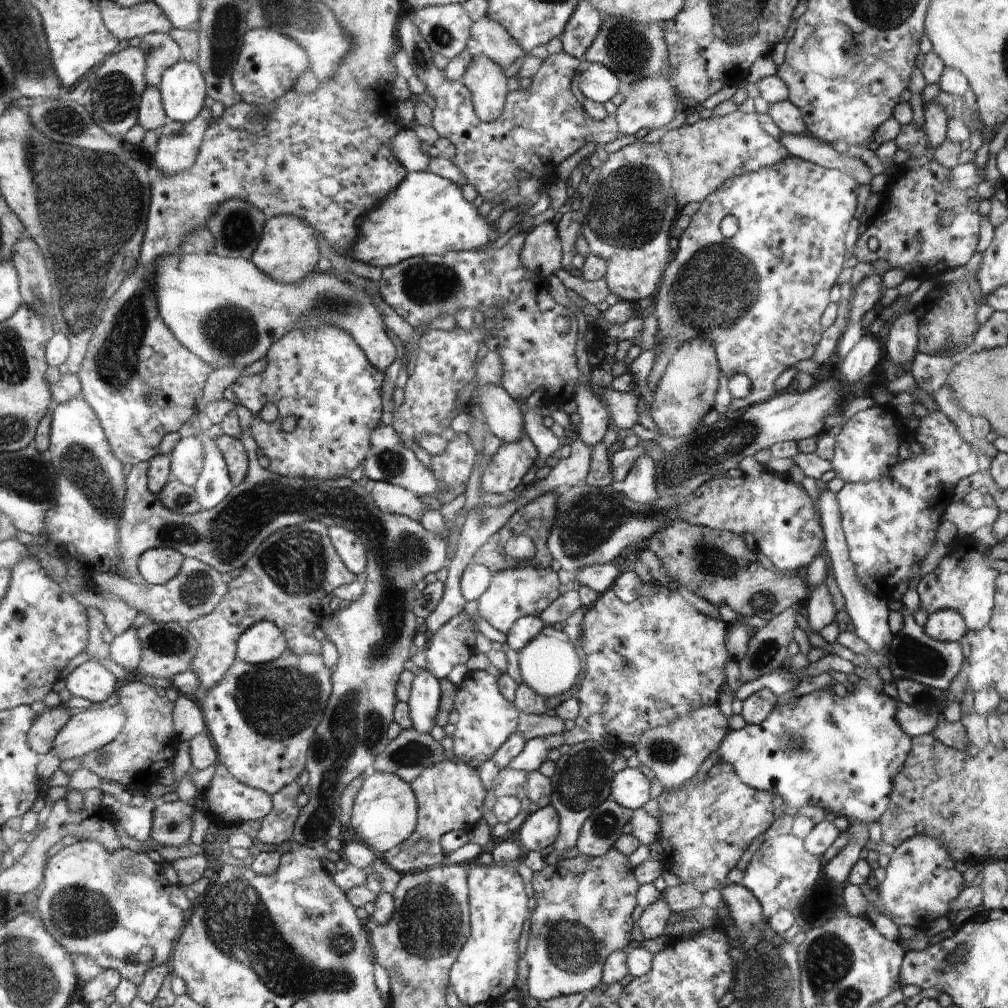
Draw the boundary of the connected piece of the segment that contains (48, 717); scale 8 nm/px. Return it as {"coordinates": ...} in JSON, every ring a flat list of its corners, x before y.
{"coordinates":[[68,706,60,708,47,707,39,716,34,728,30,730,29,743,30,748,39,752,42,756,53,751,54,742,58,736,65,730,66,724,73,720,75,711]]}

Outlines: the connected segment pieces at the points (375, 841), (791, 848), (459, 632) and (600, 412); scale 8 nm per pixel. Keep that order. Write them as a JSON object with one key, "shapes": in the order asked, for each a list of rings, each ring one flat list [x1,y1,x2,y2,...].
{"shapes":[[[369,771,364,774,362,786,358,790,358,794,354,797,349,826,357,833,359,840,368,845,377,854,381,854,392,850,392,848,396,848,413,834,417,828,419,810,416,793,413,791,413,785,411,783,407,783,401,777,394,776,394,774]],[[792,833,778,835,760,844,760,848,754,852,752,860,743,872,744,877,739,884,754,893,760,902,762,913,769,919,780,909,797,911,800,898,816,882,822,865,821,858,816,858,807,851,803,840,796,838]],[[462,611,460,614,453,616,438,632,435,632,428,640,428,644,411,657,412,662,421,670,428,670,438,680,446,678,458,664,465,664,472,654,476,654,476,634,482,632,490,642,507,642,507,635,496,630,492,624,488,624,482,616,472,620,470,616]],[[584,379,577,387,574,399,580,415,580,424,577,428,578,439,582,440,588,448,594,448,604,438,610,426,606,407,591,389,591,384]]]}

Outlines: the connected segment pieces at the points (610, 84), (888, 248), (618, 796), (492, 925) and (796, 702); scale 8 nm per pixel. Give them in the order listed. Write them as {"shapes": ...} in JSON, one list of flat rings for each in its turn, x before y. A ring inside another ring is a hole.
{"shapes":[[[591,63,588,70,581,72,578,80,579,88,585,98,604,104,620,92,620,84,615,74,606,66]],[[915,121,901,126,898,137,895,138,898,149,910,152,910,158,904,162,904,169,898,174,892,174,888,186,880,193,881,204,876,214,869,220,866,232,859,237,854,237,851,255,857,262,875,262,884,260,891,268,902,270,906,277,917,278,920,282,938,278,942,273,954,266,965,266,965,264,976,253,976,245,980,237,980,219,982,216,990,216,992,210,992,198,980,198,975,190,966,188,964,191,956,190,946,182,946,176,950,170,942,168,933,158,933,150,927,146,925,131,919,128],[975,203,978,208,976,211,970,209,970,204],[946,208,953,208,957,214,954,222,950,226,942,228,938,226,938,220,942,220,942,212]],[[627,767,613,775,611,798,632,811,640,809,650,798,650,782,642,774,642,768]],[[516,864,474,866,470,869,468,883,473,934,470,944,464,944,450,968,450,986,463,1005,476,1006,502,998,518,982,516,942,528,918,528,898]],[[860,680,862,684,858,684,858,688,851,688,845,697,838,696,835,692,828,692,828,690,818,690,812,693,792,698,792,702,788,706,780,706,774,709,760,724,748,724,740,730,732,730,724,742,718,747,719,760,721,762,728,762,733,764,737,771,737,775,750,788,763,790,766,792,774,792,777,796,781,796,784,800,785,806,794,806,799,810,802,806,818,806,825,810,826,814,832,813,836,817,844,816,853,822,864,822,864,824,872,824,881,818,882,814,886,812,888,804,890,804,890,794,894,790,894,782,896,782,897,775,902,769,902,764,908,757,908,752,911,748,911,738,902,730,900,722,897,720,897,702,894,697,882,692,878,686,866,681]]]}

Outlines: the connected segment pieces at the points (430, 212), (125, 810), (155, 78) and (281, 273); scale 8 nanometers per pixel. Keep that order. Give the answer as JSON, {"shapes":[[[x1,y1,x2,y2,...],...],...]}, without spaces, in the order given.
{"shapes":[[[416,171,410,173,410,180,406,180,402,188,394,188,394,196,390,196,390,200,386,200,386,204,382,204,378,212,369,212,362,220,362,236,357,236,357,242,353,244,349,255,352,260,372,266,393,267,403,260,414,257,443,255,450,251,480,251,496,238,492,224,480,216,472,201,464,199,461,187,454,184,454,181,436,176,433,172]],[[105,794,103,805,111,808,117,814,120,825,124,827,130,836,138,838,140,842,148,842,153,838,154,812,159,801,150,800,147,797,143,805,119,803,116,796]],[[164,32,145,36,140,46,146,52,146,56,149,56,149,70,146,72,146,78,150,85,160,88,168,69,174,68,184,59,184,51,170,34]],[[278,215,267,219,260,242,250,260,253,260,262,272,269,273,274,280,281,281,282,284,298,284,314,272,320,258,314,231,305,221,295,216]]]}

